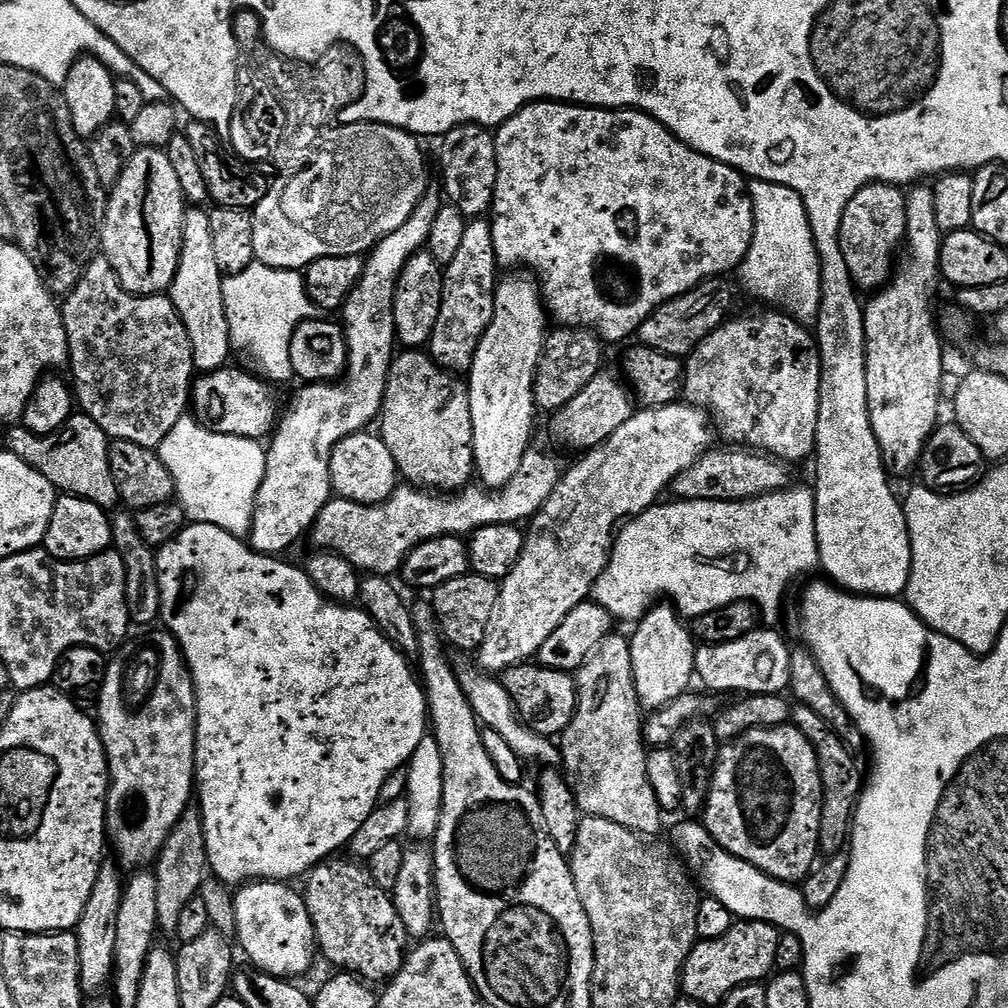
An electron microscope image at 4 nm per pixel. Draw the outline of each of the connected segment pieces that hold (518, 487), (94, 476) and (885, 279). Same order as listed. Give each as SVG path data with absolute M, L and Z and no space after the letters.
M538 448L528 449L520 473L503 490L469 486L462 494L433 494L415 486L400 486L392 499L383 504L359 504L333 498L318 514L310 529L310 537L317 549L336 552L361 573L392 576L403 569L404 560L419 544L435 536L460 536L491 524L519 525L531 521L546 498L550 498L562 475L559 462L550 453L539 452Z
M73 415L55 439L32 433L25 426L9 427L6 435L7 451L38 469L56 487L57 493L89 500L105 510L115 509L121 503L118 482L111 468L110 438L89 416Z
M871 184L858 190L850 206L846 206L846 214L842 214L840 245L857 289L880 290L889 283L894 272L892 259L899 248L901 251L908 234L907 205L905 193L897 185Z

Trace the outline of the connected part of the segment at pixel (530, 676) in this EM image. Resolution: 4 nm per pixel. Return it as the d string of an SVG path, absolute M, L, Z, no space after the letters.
M525 662L503 672L502 683L520 719L540 736L559 737L572 725L580 695L576 693L575 679L569 673L546 668L536 662Z

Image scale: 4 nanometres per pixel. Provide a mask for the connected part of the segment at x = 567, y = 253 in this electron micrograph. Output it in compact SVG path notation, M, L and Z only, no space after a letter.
M545 100L535 104L528 104L518 114L514 114L504 124L499 125L494 132L497 148L497 166L498 166L498 182L494 190L494 202L490 213L490 223L492 233L494 234L494 248L496 250L496 260L499 262L501 269L504 270L520 270L516 268L537 268L540 271L538 275L539 283L542 285L543 295L546 297L546 308L550 313L551 319L556 320L557 325L563 326L565 329L587 329L591 330L596 336L608 340L624 340L627 336L635 337L640 331L642 322L646 322L646 318L650 318L650 314L654 314L654 310L658 310L658 306L662 306L666 300L673 300L682 294L686 294L691 288L696 288L703 284L706 280L723 277L724 272L739 269L740 264L746 258L746 254L750 250L750 242L754 234L754 210L752 209L752 198L748 195L749 181L736 168L731 168L729 164L718 162L714 158L710 158L706 154L696 152L689 144L681 142L675 134L664 124L649 116L647 112L633 110L631 108L590 108L583 104L570 104L567 102L557 102L555 100Z

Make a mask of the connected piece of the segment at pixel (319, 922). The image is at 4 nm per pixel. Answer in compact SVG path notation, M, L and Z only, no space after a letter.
M329 858L316 865L307 873L308 889L302 892L316 927L319 951L323 959L325 956L330 963L337 964L337 969L347 970L368 982L387 982L404 966L410 948L408 931L396 913L391 895L378 886L371 871L355 859L340 859Z

